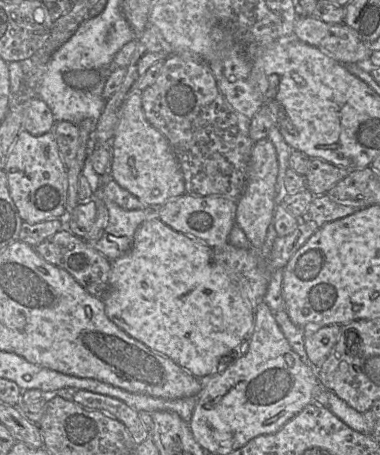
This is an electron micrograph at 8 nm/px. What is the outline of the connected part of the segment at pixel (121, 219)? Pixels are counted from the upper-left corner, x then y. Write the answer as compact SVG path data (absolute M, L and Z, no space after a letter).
M102 186L93 192L92 200L96 205L96 217L85 241L110 261L131 250L135 231L141 224L159 218L159 207L121 208L105 195Z

